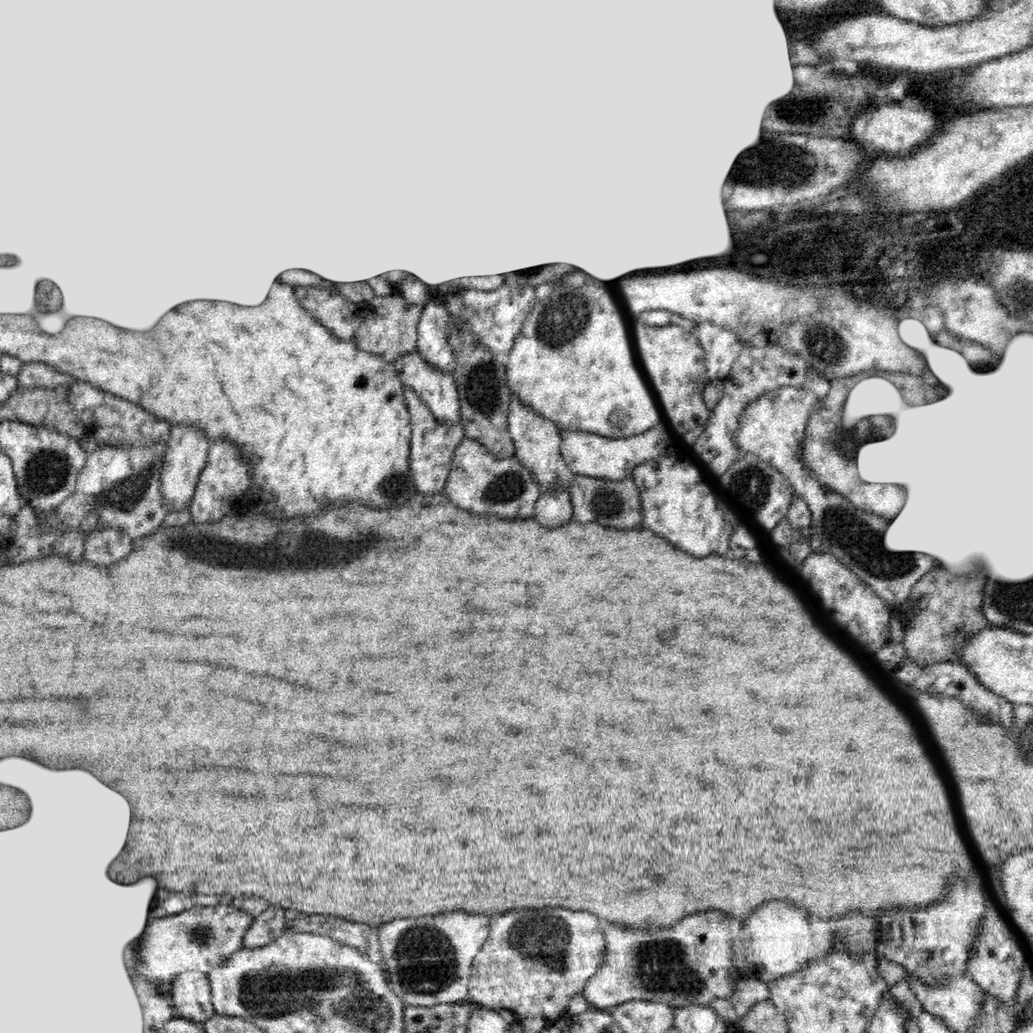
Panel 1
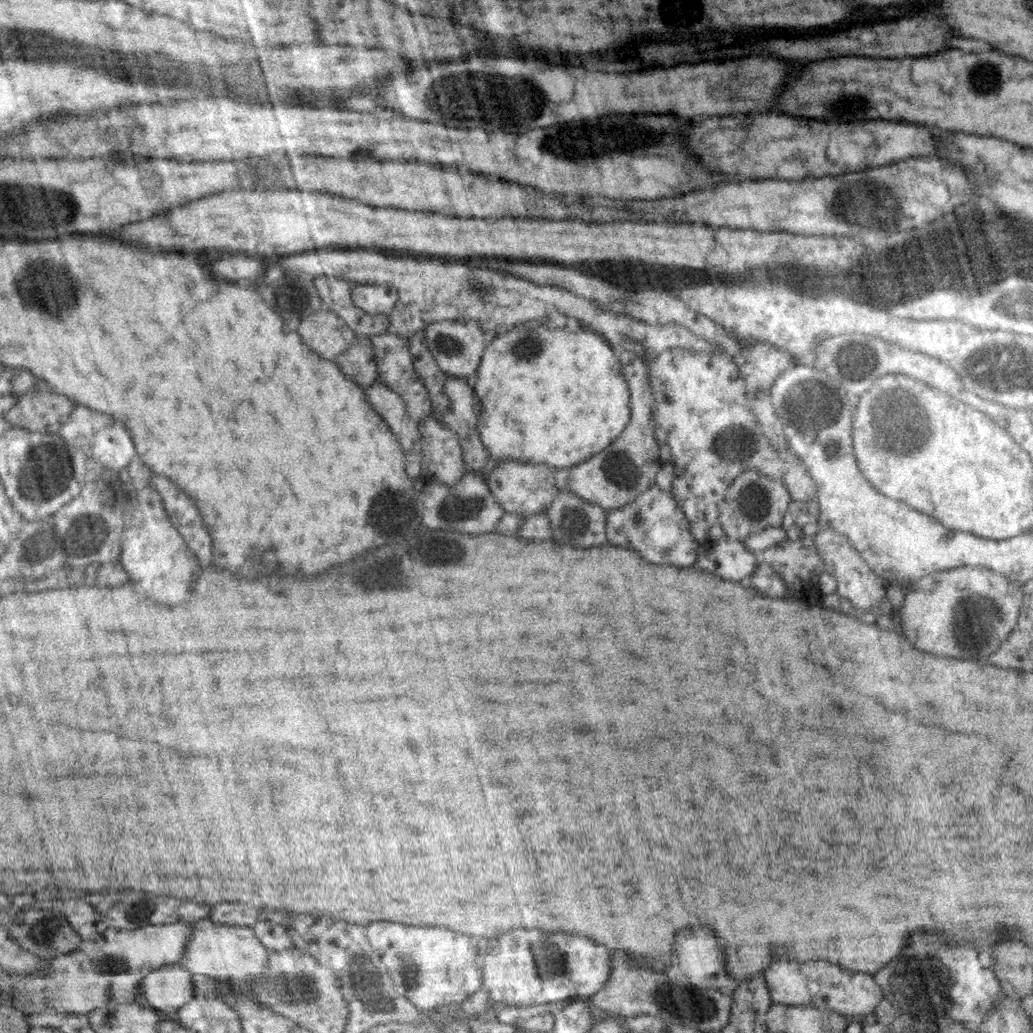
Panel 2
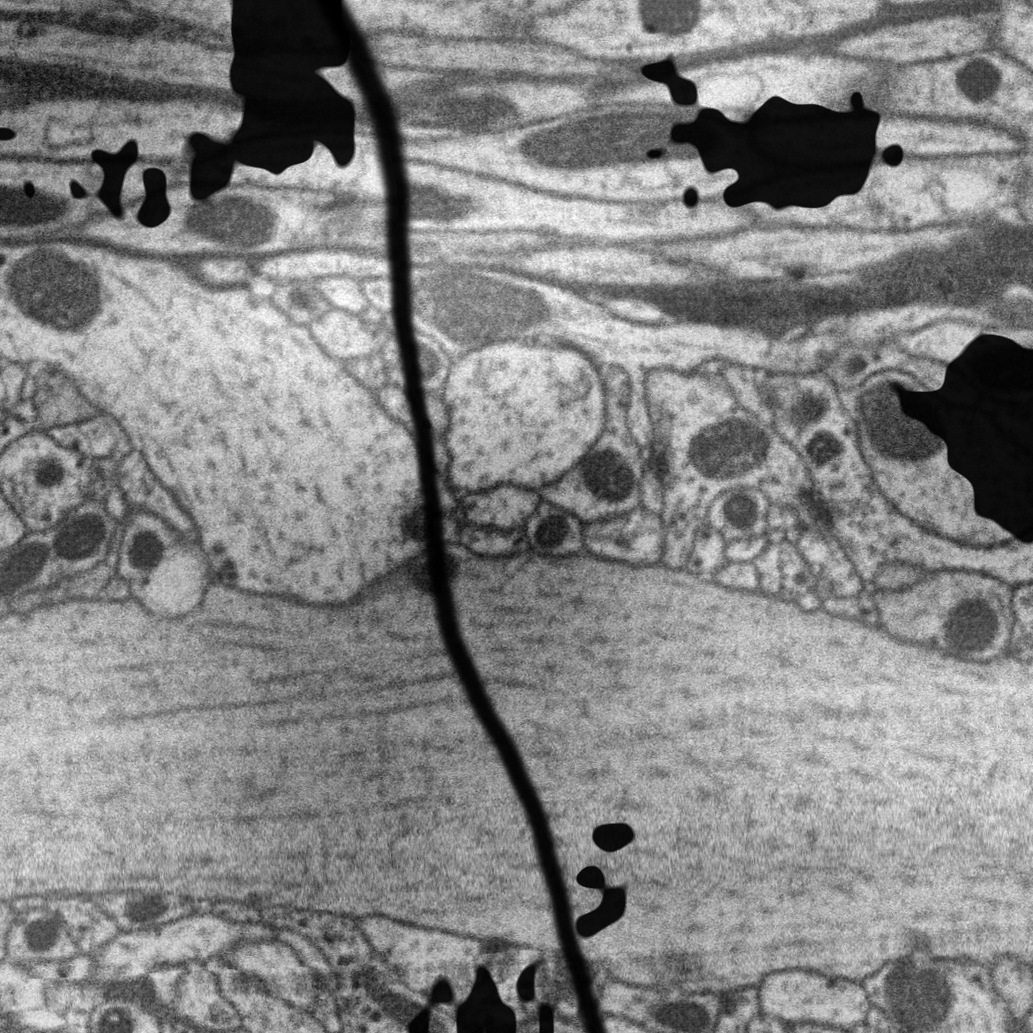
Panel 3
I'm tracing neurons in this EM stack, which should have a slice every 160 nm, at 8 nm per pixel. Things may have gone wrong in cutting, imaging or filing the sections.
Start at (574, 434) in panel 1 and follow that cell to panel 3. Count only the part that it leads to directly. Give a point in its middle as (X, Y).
(604, 487)

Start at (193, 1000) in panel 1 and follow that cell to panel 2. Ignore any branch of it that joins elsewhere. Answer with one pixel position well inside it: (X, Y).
(167, 989)

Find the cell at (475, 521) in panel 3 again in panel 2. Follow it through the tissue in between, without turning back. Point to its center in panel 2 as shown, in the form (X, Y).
(523, 489)

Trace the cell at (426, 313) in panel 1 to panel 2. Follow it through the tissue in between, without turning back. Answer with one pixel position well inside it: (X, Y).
(395, 366)

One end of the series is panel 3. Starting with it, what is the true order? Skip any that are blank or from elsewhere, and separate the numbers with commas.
3, 2, 1

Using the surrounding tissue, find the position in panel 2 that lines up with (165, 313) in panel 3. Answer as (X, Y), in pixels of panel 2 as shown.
(154, 316)

